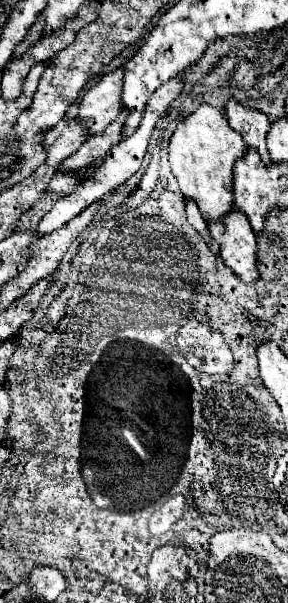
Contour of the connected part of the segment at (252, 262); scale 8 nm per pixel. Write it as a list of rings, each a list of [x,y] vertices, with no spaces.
[[[232,208],[218,222],[208,222],[212,238],[220,244],[220,254],[244,282],[258,278],[256,270],[256,236],[242,212]]]

